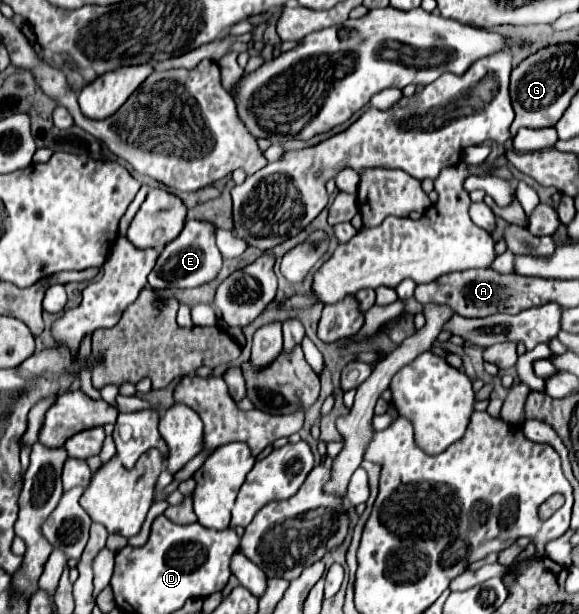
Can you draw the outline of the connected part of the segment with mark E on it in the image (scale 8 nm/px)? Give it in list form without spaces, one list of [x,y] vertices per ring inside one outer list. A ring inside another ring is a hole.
[[[196,219],[186,221],[182,233],[164,247],[160,259],[156,261],[156,267],[148,275],[148,285],[152,289],[198,287],[198,285],[212,281],[222,267],[222,255],[216,247],[214,231],[216,231],[216,227],[210,221],[196,221]]]

